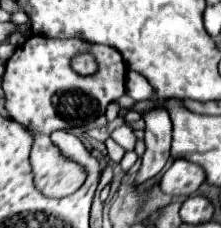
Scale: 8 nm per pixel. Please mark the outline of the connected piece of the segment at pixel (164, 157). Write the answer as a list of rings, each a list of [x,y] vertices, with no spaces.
[[[152,108],[142,114],[146,122],[144,142],[146,152],[142,156],[142,166],[136,174],[136,184],[144,184],[154,178],[170,160],[170,140],[172,140],[172,122],[164,108]]]

